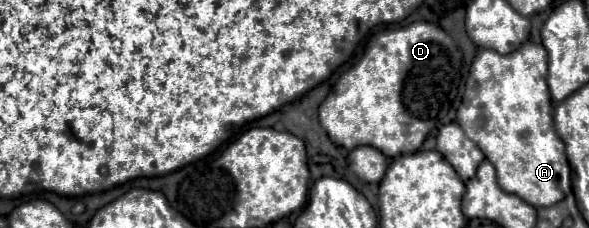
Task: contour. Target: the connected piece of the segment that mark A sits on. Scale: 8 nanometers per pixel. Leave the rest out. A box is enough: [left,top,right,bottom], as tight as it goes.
[457,40,572,208]

